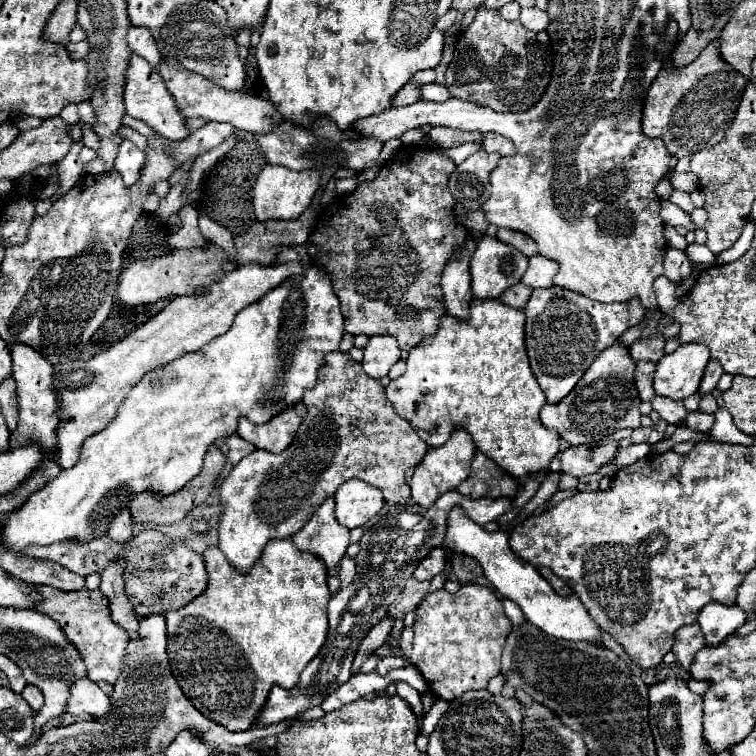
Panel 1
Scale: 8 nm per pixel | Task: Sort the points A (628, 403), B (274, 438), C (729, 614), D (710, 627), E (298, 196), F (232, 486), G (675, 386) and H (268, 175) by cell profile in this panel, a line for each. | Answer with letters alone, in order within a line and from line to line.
A
B
C D
E H
F
G

